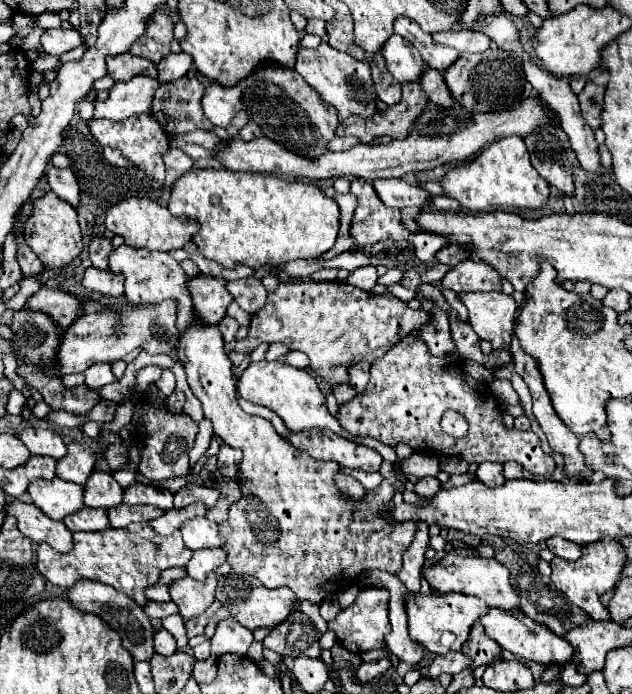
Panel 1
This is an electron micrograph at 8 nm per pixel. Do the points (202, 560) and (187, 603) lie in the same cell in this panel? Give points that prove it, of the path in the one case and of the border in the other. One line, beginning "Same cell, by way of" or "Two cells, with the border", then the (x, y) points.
Two cells, with the border (187, 575), (190, 575), (194, 580), (205, 582), (207, 581), (208, 574), (216, 573)

